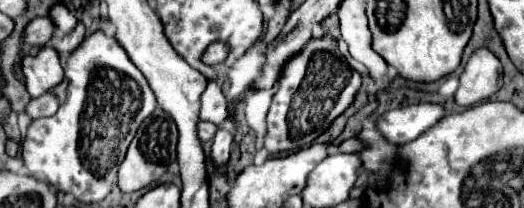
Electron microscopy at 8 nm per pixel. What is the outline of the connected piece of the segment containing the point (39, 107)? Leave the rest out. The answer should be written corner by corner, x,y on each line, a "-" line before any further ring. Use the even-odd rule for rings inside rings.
43,94
35,100
29,100
25,112
31,116
31,118
47,118
47,116
53,116
59,108
59,102
55,100
55,96
51,94

